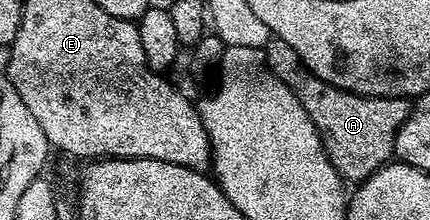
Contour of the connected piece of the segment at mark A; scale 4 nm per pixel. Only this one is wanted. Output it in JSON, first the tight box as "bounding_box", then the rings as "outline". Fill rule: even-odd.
{"bounding_box":[264,37,411,184],"outline":[[[271,37],[264,53],[270,71],[294,93],[312,124],[316,124],[328,160],[343,180],[350,184],[362,182],[394,158],[396,136],[404,120],[408,120],[411,99],[365,98],[363,94],[336,88],[320,80],[320,76],[311,72],[284,40],[276,37]]]}

